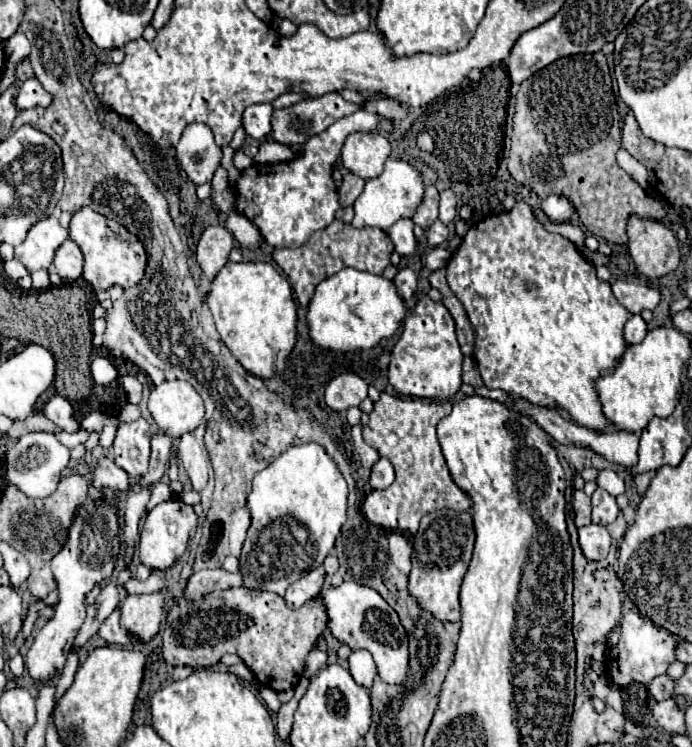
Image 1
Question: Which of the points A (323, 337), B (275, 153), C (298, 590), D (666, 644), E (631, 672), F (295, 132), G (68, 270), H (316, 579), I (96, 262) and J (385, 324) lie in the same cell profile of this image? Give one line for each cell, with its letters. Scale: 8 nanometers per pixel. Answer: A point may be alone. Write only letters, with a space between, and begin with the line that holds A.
A J
B
C H
D E
F
G
I

